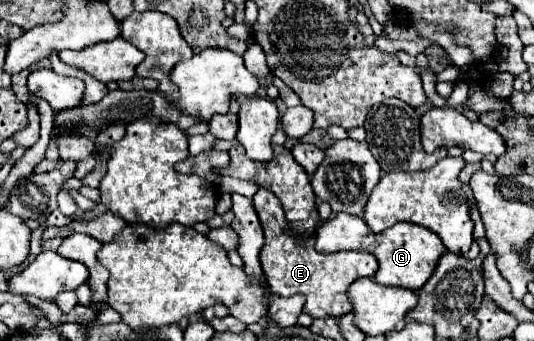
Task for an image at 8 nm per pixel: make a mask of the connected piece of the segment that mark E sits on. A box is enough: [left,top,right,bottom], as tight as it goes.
[253,188,377,318]

